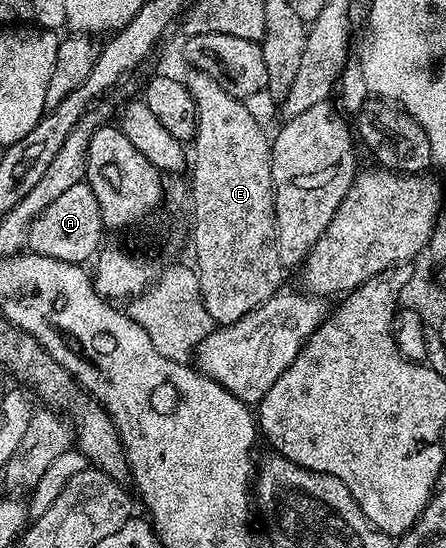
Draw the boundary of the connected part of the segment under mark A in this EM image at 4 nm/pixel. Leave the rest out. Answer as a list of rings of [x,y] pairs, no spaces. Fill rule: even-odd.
[[[84,182],[65,190],[61,198],[49,202],[49,206],[45,206],[41,214],[33,218],[33,222],[27,228],[27,248],[42,256],[86,265],[100,251],[104,243],[103,235],[105,229],[101,218],[101,206],[97,206],[93,190]]]

